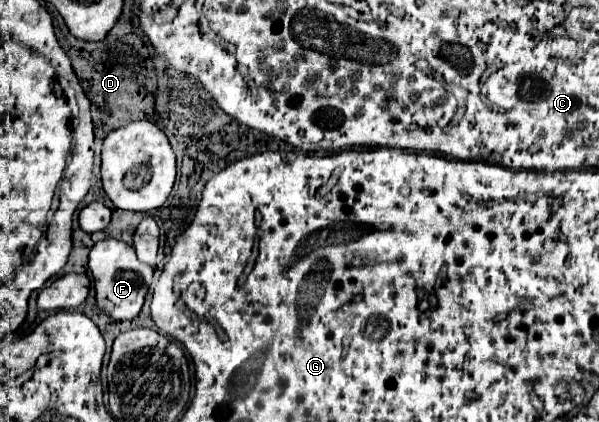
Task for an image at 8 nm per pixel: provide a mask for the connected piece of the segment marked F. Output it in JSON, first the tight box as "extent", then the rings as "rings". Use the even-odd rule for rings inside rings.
{"extent":[89,240,153,320],"rings":[[[99,240],[89,254],[89,270],[95,278],[97,306],[113,320],[133,320],[145,302],[145,296],[153,282],[153,268],[143,264],[135,256],[135,248],[121,240]]]}

